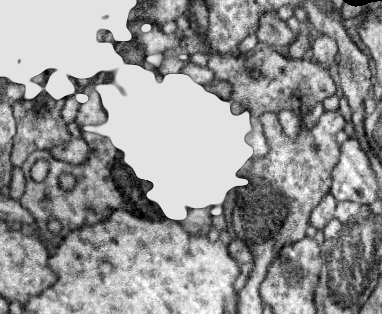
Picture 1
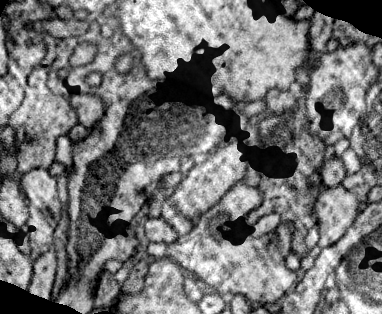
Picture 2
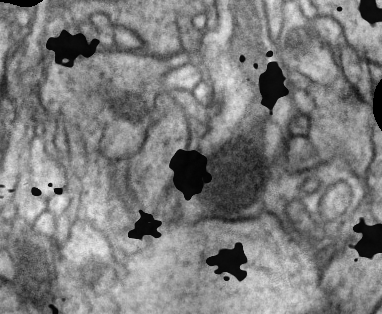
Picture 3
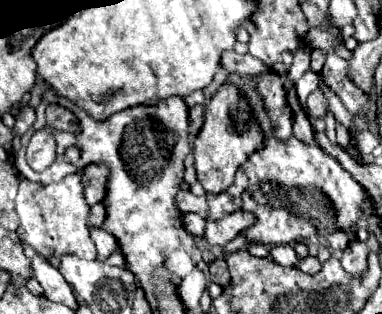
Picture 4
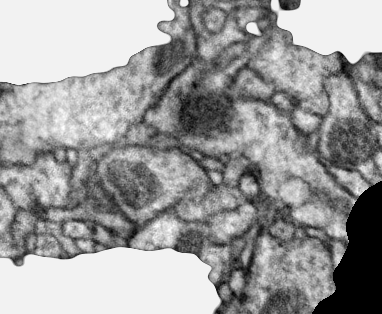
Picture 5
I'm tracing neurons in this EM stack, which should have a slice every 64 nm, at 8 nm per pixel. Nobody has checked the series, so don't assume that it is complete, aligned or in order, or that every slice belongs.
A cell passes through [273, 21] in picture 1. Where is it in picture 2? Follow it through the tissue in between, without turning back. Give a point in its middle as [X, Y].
[210, 304]

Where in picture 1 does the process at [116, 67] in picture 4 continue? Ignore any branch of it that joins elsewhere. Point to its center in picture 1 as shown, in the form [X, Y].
[153, 276]

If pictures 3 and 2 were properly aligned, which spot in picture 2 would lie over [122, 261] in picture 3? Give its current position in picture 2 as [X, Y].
[300, 96]

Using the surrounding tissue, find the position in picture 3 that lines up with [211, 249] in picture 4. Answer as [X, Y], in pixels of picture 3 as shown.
[194, 63]

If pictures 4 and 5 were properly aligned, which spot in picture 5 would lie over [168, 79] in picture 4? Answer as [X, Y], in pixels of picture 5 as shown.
[130, 102]

